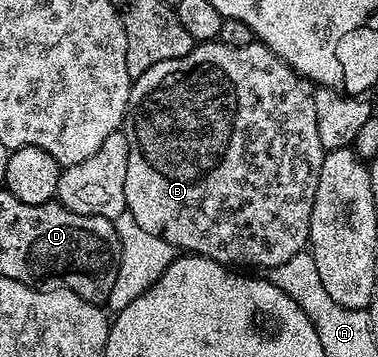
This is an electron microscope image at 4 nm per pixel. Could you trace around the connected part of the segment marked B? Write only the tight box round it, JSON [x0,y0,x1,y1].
[124,41,324,269]

